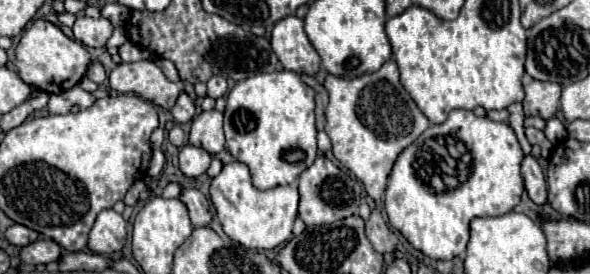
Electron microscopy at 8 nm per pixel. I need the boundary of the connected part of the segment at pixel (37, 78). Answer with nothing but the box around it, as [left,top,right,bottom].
[16,19,92,93]

